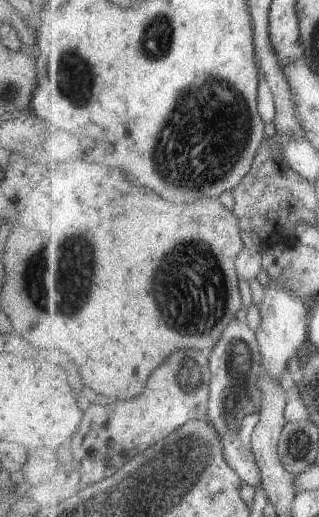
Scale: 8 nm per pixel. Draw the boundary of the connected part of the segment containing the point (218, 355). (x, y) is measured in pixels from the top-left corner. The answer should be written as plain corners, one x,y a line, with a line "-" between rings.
239,314
223,332
215,349
208,353
212,380
210,383
210,411
208,422
222,431
220,438
227,463
241,476
243,485
262,485
262,471
252,446
252,435
261,419
263,395
258,387
262,367
262,353
256,333
248,326
247,317

